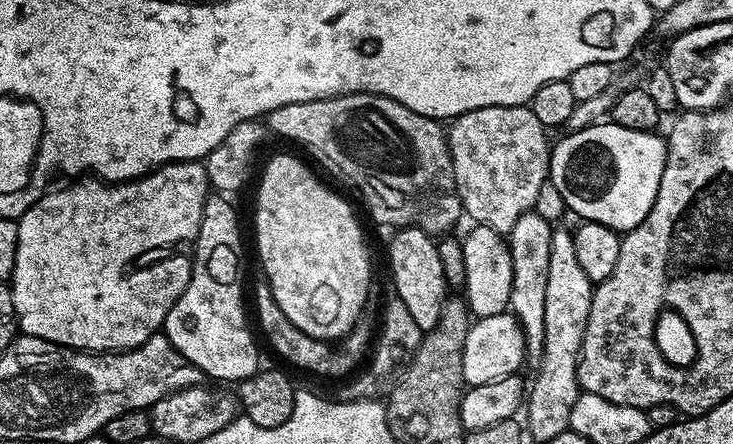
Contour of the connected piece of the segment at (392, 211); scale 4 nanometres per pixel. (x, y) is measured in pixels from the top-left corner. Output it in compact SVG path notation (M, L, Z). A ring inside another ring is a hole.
M355 92L349 96L331 96L325 100L294 102L269 112L266 117L269 133L305 144L312 156L320 160L324 168L340 172L352 188L360 191L368 212L380 224L393 224L393 229L417 228L433 238L451 233L452 228L462 220L460 195L456 192L454 166L445 133L439 120L431 120L422 114L414 114L402 102L394 102L385 96L375 96L369 92Z

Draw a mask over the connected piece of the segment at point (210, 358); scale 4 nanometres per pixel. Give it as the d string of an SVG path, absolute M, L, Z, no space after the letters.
M220 194L209 195L206 206L202 210L202 226L198 230L196 247L192 258L192 277L186 290L174 302L170 314L164 319L163 335L168 341L209 381L233 380L239 382L250 378L261 371L260 352L256 349L256 340L248 329L248 316L244 313L244 296L246 300L246 284L244 288L244 244L240 241L240 220L236 217L236 208L231 199Z

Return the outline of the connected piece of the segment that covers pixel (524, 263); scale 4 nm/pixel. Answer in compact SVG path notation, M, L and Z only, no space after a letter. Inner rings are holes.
M533 210L522 214L514 224L514 230L507 233L508 249L512 259L512 289L510 290L510 311L516 317L524 331L524 346L527 355L538 358L544 350L544 335L546 334L546 277L550 270L550 238L553 225L548 224L544 216L539 216L539 211Z

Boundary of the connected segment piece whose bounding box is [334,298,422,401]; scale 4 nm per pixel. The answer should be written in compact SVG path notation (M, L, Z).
M392 298L392 301L384 308L384 317L380 320L380 328L378 324L378 331L374 336L374 347L366 363L351 379L344 382L349 384L342 385L337 392L334 392L335 399L383 401L396 388L396 383L400 381L401 376L408 371L421 339L422 333L418 322L414 322L410 310L406 310L406 302L402 302L399 298Z

